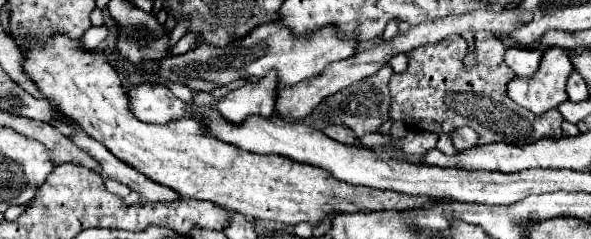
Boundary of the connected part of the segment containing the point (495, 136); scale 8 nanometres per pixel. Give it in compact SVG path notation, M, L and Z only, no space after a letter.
M475 33L477 67L473 71L463 69L463 57L467 53L467 41L461 35L445 37L439 43L423 45L409 53L409 67L405 73L393 73L391 89L391 119L403 121L413 129L431 133L453 133L453 129L469 125L481 137L481 143L533 143L543 137L561 137L563 117L557 109L533 115L527 109L515 105L507 97L507 83L513 79L513 71L505 65L505 45L493 35Z

